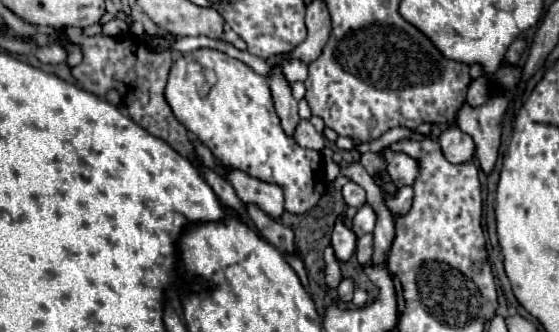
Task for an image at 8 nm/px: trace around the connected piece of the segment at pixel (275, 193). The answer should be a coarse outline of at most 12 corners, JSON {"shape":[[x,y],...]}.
{"shape":[[241,170],[227,180],[243,204],[255,204],[269,218],[281,220],[283,190],[263,184]]}

